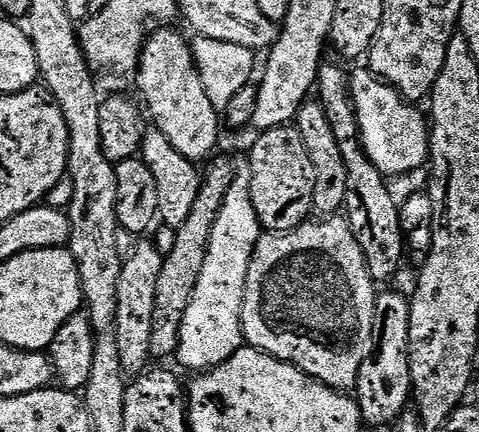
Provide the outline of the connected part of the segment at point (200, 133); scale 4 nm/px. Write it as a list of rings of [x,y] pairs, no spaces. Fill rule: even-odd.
[[[170,26],[149,35],[137,61],[135,79],[152,127],[161,132],[163,138],[183,154],[183,158],[205,162],[218,151],[217,135],[223,124],[218,108],[211,106],[211,98],[207,98],[207,90],[203,90],[203,78],[199,78],[190,41],[185,41],[177,30]]]

